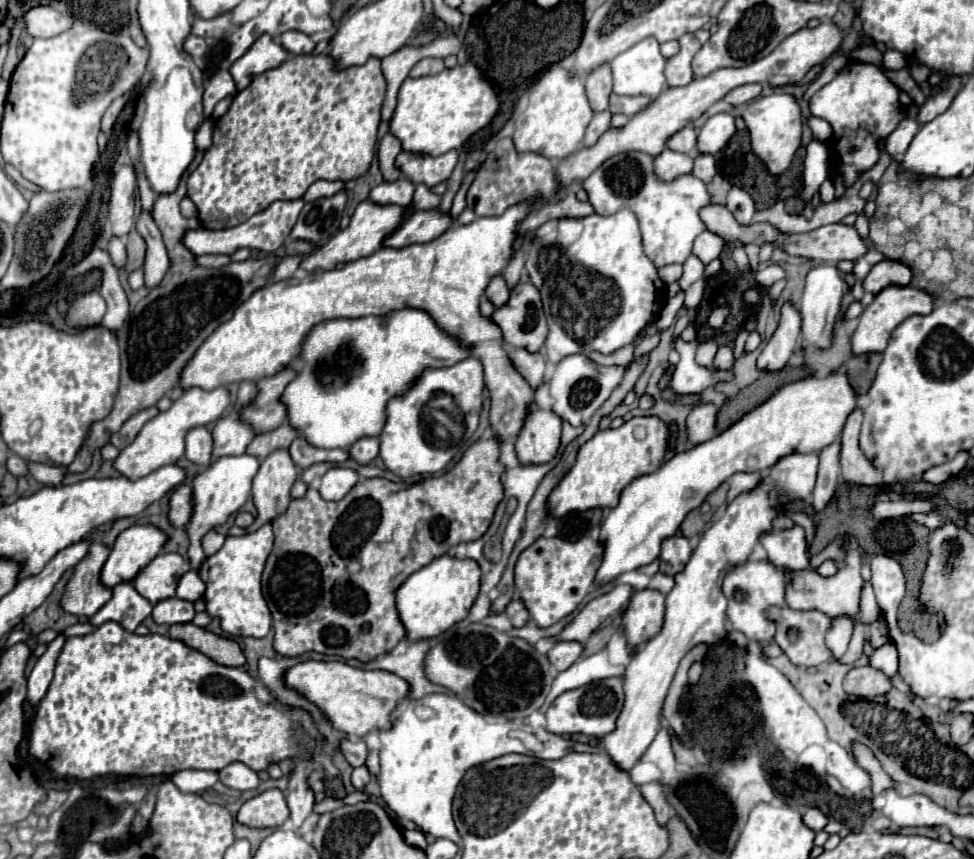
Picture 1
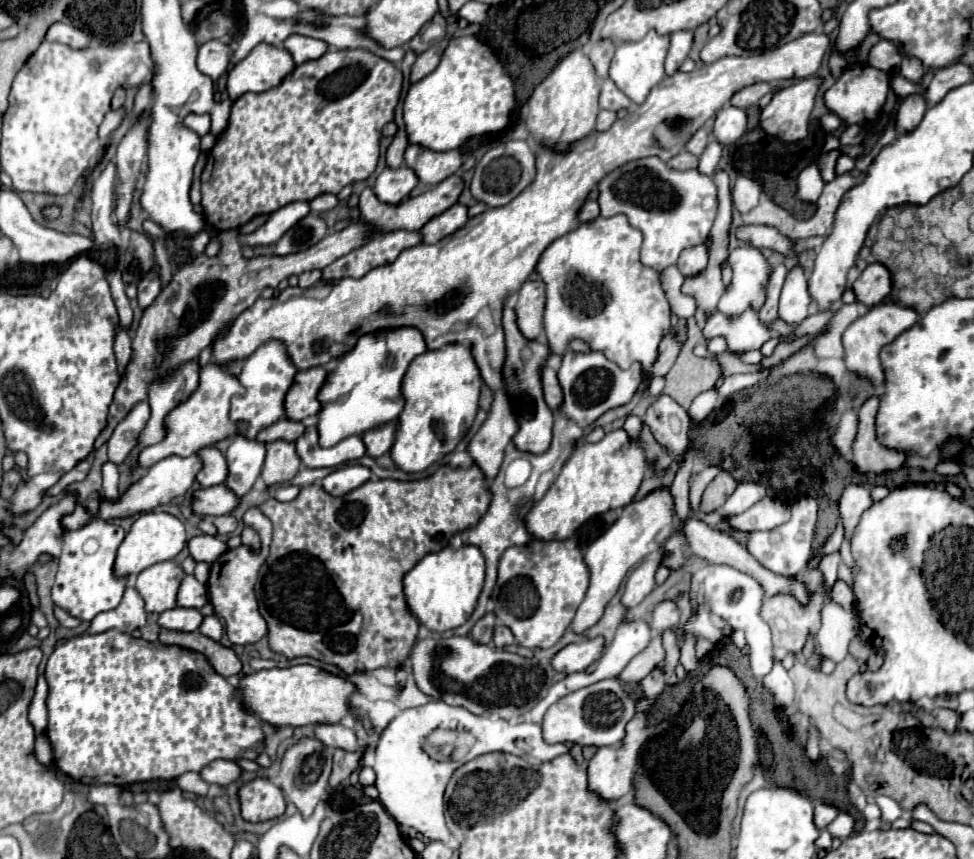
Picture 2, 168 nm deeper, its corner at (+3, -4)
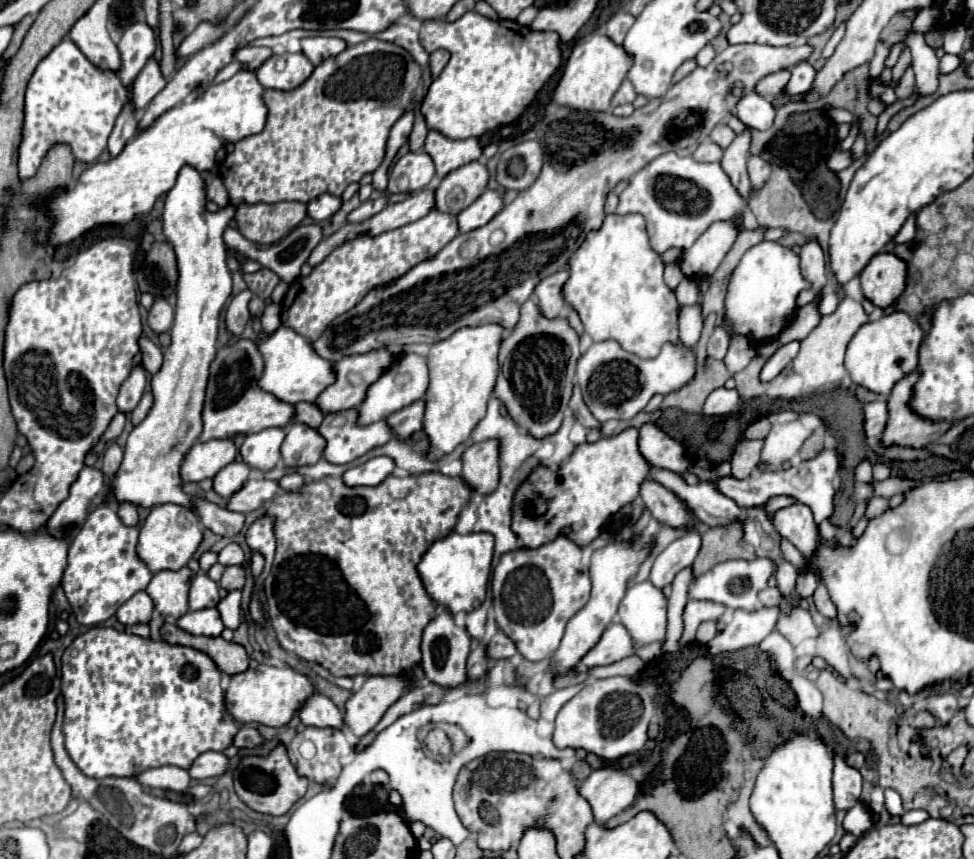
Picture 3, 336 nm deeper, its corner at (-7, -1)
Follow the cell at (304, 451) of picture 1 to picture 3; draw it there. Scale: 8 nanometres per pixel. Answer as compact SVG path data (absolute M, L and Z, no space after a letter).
M338 411L328 413L318 427L318 433L326 439L324 459L336 465L350 463L374 447L380 447L392 439L392 431L386 421L372 423L368 427L356 425L358 411Z

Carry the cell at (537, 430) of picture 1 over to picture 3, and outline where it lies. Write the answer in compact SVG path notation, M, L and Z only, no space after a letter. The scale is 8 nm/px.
M534 297L522 305L518 325L502 341L496 397L508 407L516 425L524 427L534 439L554 435L562 423L574 385L576 359L580 357L578 341L566 319L546 319L538 311Z

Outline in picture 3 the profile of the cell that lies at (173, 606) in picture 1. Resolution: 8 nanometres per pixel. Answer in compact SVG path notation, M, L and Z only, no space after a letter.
M216 609L188 611L176 621L176 625L192 635L208 635L208 637L218 637L224 629L220 613Z

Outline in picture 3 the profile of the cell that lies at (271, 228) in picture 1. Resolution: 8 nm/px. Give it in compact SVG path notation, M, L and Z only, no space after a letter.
M326 193L326 195L320 195L318 199L312 199L312 201L308 203L306 215L312 217L314 221L322 221L322 219L332 217L332 215L340 209L340 205L342 205L340 197L334 197L334 195L328 195L328 193Z

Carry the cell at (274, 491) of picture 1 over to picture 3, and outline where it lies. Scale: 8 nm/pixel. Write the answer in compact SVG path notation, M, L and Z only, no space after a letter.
M292 423L286 439L282 443L282 461L286 467L304 467L314 465L326 447L324 437L302 423Z

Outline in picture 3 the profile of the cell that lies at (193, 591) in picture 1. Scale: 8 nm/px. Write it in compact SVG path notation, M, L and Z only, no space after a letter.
M204 571L196 573L190 587L190 609L196 611L206 607L216 607L218 601L220 601L218 583L214 583Z

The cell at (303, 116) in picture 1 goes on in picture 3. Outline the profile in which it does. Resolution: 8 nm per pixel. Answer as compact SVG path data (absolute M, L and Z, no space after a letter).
M372 37L322 61L312 75L292 91L266 89L262 95L268 107L266 127L258 135L240 139L234 145L234 151L228 153L218 167L230 203L234 207L240 207L242 203L308 203L324 193L340 197L350 183L360 181L362 175L374 173L380 167L386 155L388 133L400 115L412 109L418 83L420 67L410 53L394 43Z

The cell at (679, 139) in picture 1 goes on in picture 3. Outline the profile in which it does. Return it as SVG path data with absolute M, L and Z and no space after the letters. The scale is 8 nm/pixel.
M716 125L716 127L712 129L712 133L710 133L710 139L712 139L718 147L722 147L722 149L726 149L726 147L732 143L734 137L736 137L736 135L734 135L734 131L732 131L728 125Z

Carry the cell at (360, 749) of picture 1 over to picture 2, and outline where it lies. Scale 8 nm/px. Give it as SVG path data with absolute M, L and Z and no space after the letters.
M316 724L314 736L332 748L358 750L358 738L356 738L354 730L344 724Z

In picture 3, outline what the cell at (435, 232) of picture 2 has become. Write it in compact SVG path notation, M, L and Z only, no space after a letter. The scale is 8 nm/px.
M498 191L482 193L470 207L458 213L458 231L468 233L486 225L502 209L502 195Z

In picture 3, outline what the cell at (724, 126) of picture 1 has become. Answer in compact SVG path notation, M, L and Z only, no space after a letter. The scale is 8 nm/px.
M750 93L738 101L734 115L750 129L768 129L774 121L776 109L768 99L758 97L756 93Z

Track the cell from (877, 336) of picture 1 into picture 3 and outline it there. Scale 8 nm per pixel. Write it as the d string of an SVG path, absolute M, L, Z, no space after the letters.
M904 311L884 315L880 321L864 323L846 349L846 369L856 385L862 385L874 393L888 395L894 383L910 375L918 367L918 347L924 339L920 323Z

